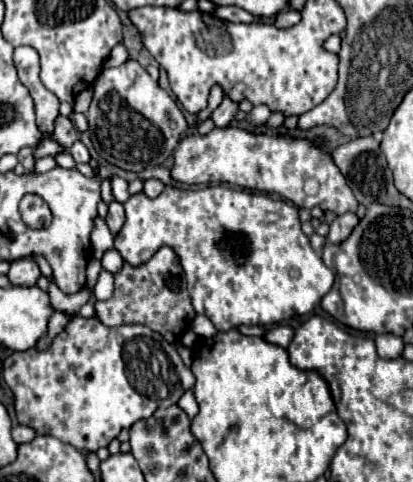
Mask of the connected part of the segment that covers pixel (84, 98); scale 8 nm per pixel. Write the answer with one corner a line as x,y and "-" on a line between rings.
87,88
85,92
81,92
81,96
77,96
77,100
75,100
73,112
81,112
81,114
85,114
87,108
89,108
89,104
91,104
91,96
93,96
93,90
91,90
91,88

